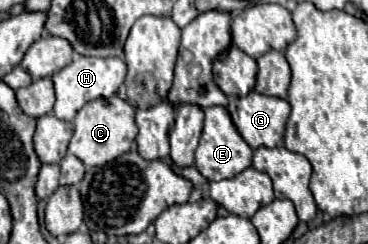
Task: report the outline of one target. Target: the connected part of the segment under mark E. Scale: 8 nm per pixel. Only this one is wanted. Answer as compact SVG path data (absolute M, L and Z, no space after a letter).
M209 107L205 109L205 123L203 123L203 135L199 141L199 147L195 151L195 167L207 181L223 181L239 175L247 167L251 167L253 149L243 141L243 137L237 133L229 113L225 107Z

